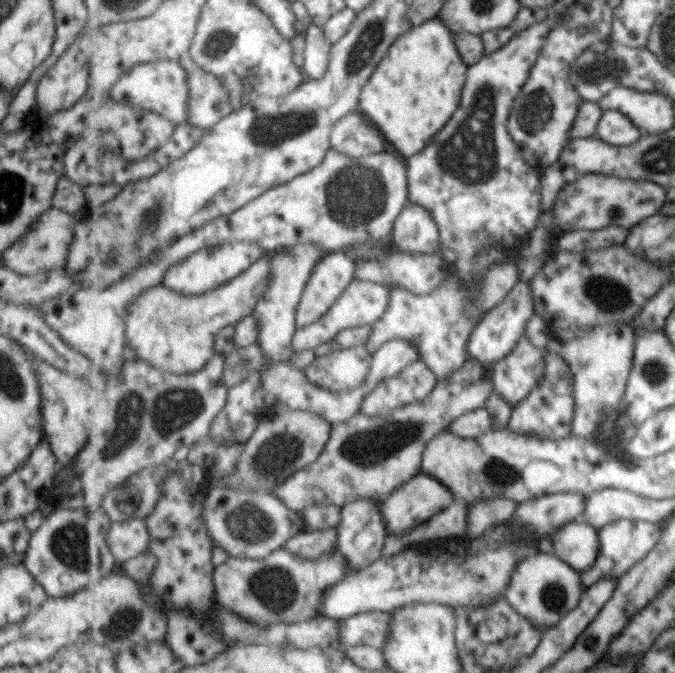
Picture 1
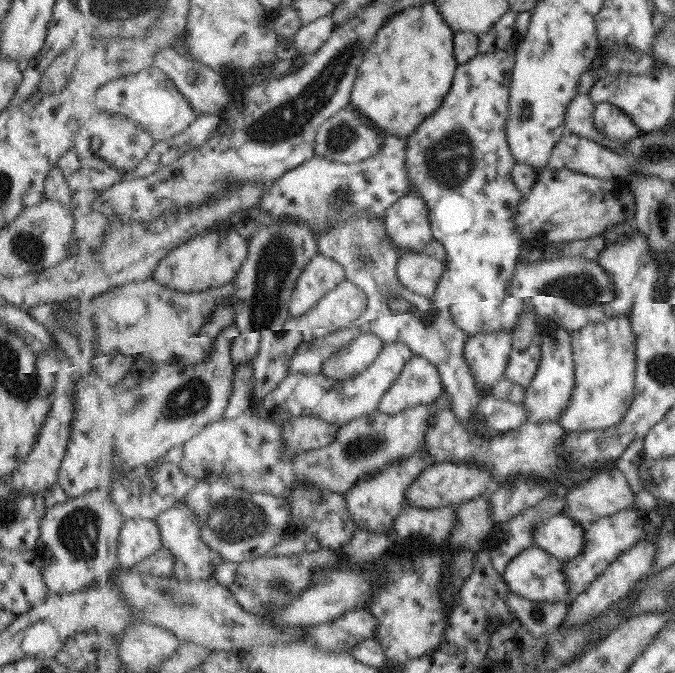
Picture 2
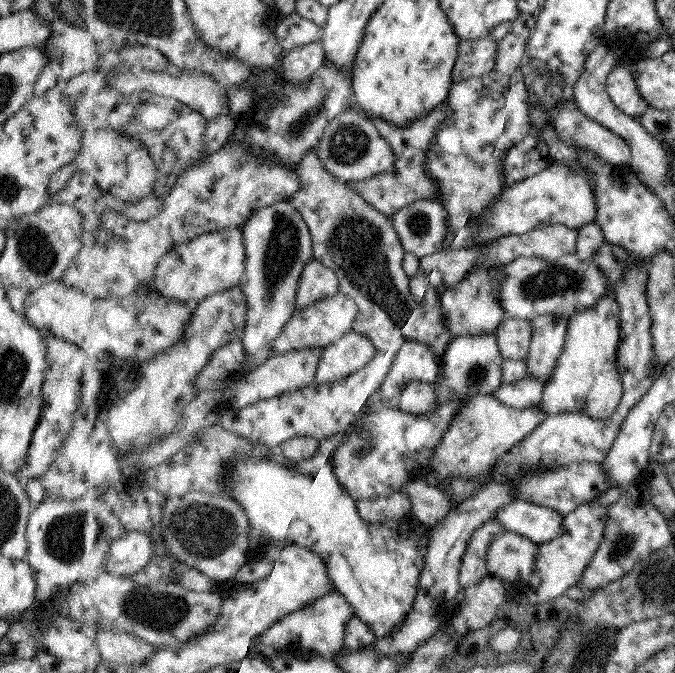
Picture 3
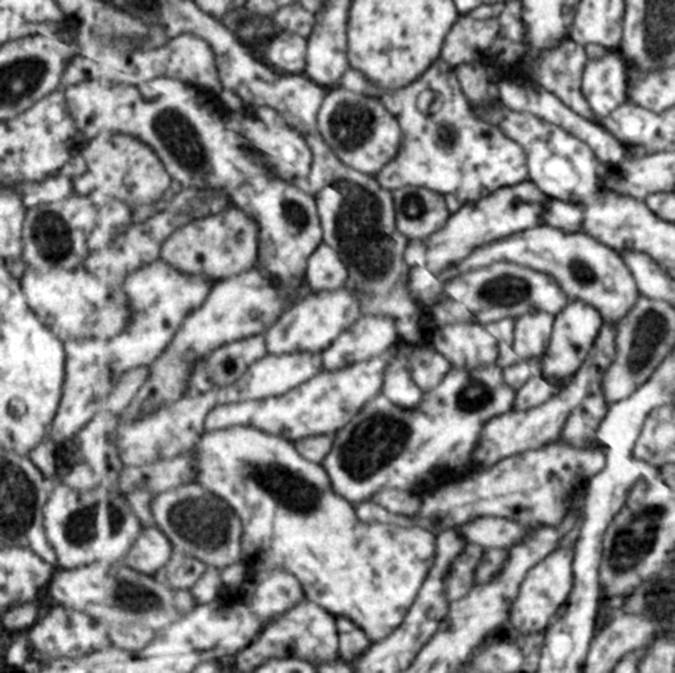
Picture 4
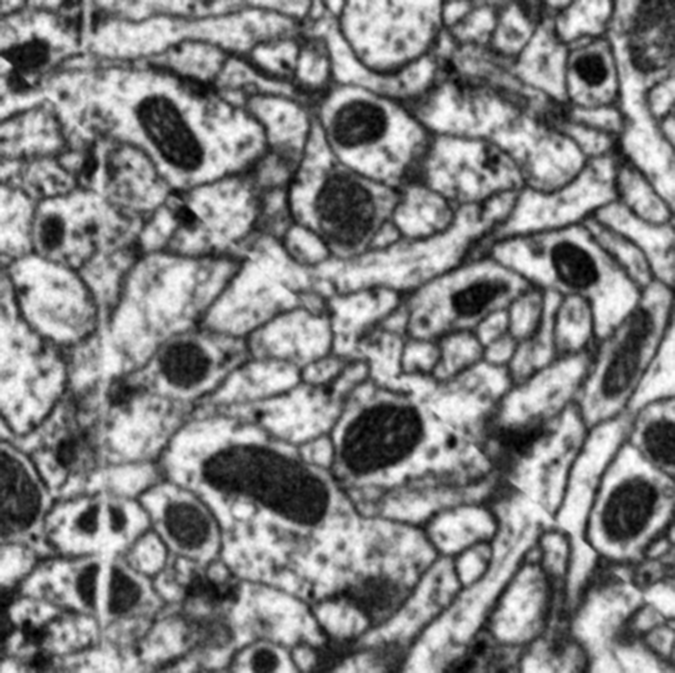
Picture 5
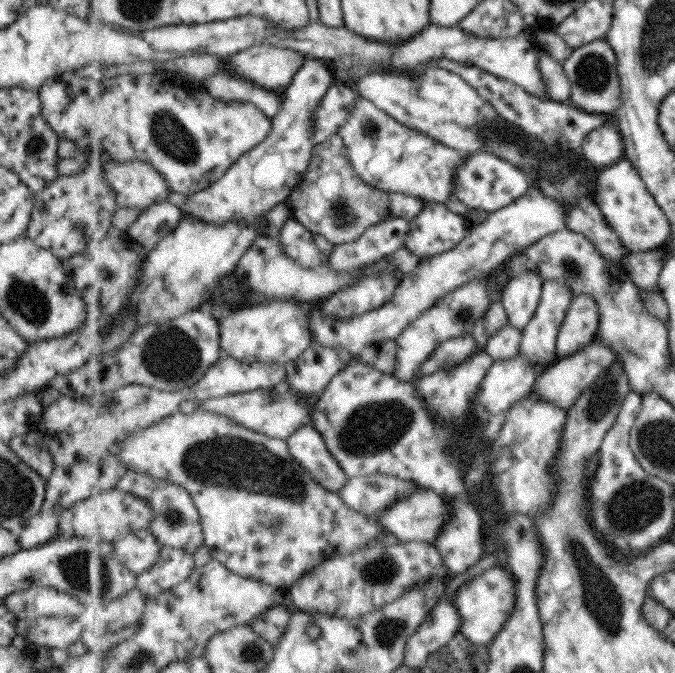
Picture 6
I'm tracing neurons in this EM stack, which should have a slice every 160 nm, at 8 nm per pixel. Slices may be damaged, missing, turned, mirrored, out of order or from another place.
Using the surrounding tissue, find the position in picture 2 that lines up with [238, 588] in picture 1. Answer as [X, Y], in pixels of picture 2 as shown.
[248, 587]

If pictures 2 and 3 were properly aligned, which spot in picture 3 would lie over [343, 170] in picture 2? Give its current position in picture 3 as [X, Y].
[348, 180]

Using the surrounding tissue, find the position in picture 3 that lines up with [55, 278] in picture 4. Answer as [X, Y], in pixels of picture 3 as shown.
[42, 283]

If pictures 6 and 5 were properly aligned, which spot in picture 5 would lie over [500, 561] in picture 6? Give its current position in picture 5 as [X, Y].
[508, 567]

